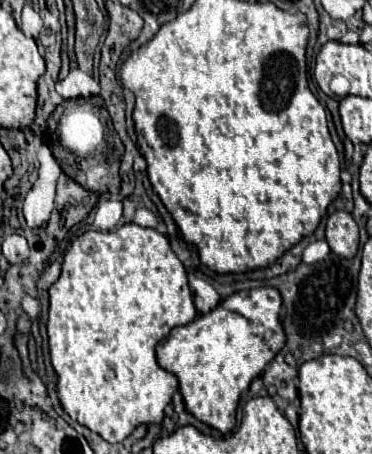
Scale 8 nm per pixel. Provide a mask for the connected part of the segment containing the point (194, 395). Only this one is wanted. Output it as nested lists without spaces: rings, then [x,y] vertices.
[[[261,287],[251,291],[239,291],[221,301],[211,313],[199,315],[189,325],[175,327],[165,339],[159,341],[157,363],[179,379],[179,391],[183,395],[187,411],[193,417],[197,417],[201,423],[209,425],[211,429],[217,429],[223,435],[227,435],[235,427],[235,413],[241,393],[247,391],[249,383],[263,373],[267,363],[281,351],[285,343],[279,311],[281,311],[281,295],[277,289]]]

